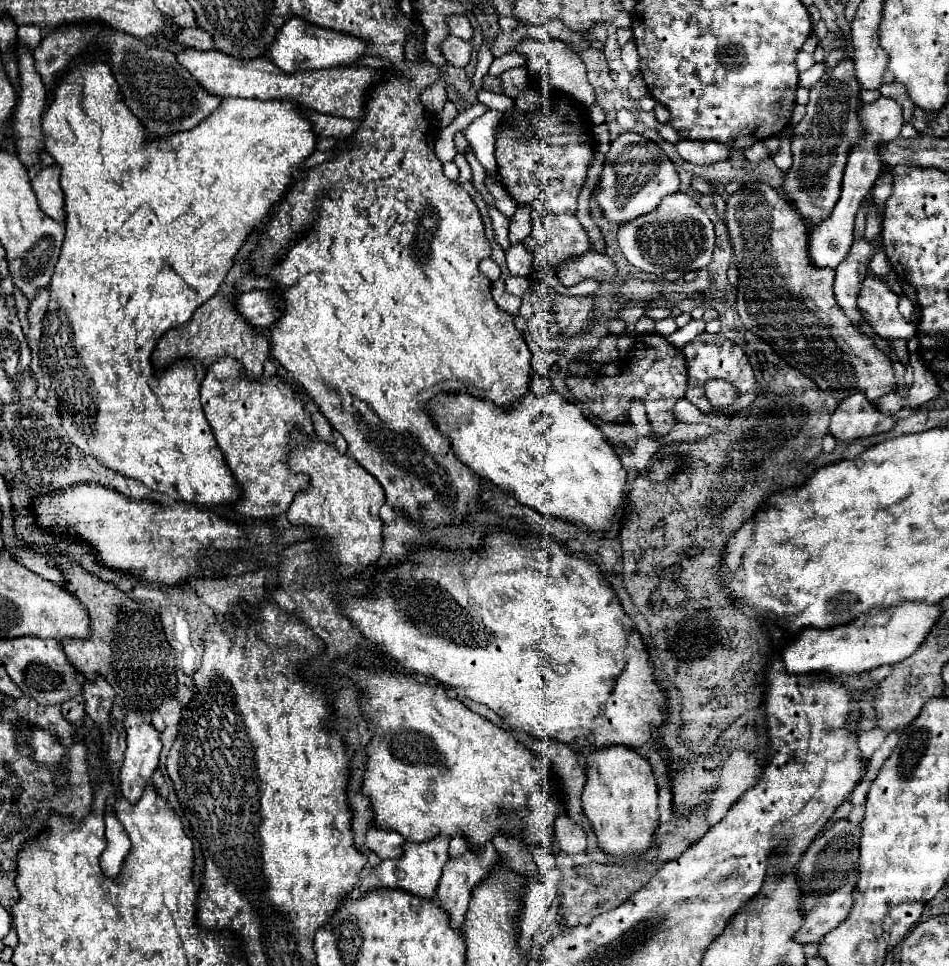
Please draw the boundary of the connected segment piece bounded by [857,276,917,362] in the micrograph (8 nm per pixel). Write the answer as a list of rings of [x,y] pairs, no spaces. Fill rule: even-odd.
[[[871,276],[865,278],[857,296],[857,308],[863,312],[863,318],[867,320],[875,336],[885,340],[885,346],[889,348],[887,356],[891,358],[891,362],[899,362],[899,354],[891,342],[893,340],[909,342],[917,334],[915,326],[899,314],[897,302],[899,296],[893,294],[883,280]]]

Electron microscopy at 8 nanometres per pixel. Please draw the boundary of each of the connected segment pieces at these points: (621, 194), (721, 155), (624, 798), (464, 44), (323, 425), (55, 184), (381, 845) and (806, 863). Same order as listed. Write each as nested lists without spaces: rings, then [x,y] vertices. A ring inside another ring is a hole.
[[[627,132],[611,142],[609,152],[605,154],[605,164],[595,194],[601,214],[617,230],[625,222],[631,222],[641,214],[653,212],[663,200],[663,196],[675,194],[677,190],[679,190],[679,176],[675,172],[673,162],[665,156],[661,146],[639,134]]]
[[[679,140],[675,144],[679,156],[691,164],[715,164],[721,160],[727,160],[729,148],[725,144],[715,144],[715,142],[689,142],[689,140]]]
[[[625,746],[583,752],[583,756],[587,760],[587,784],[581,796],[583,814],[593,828],[597,844],[611,856],[645,854],[653,846],[659,822],[657,780],[651,764]]]
[[[449,34],[445,38],[439,52],[445,56],[447,64],[455,66],[455,68],[465,68],[471,60],[471,44],[467,40],[461,40],[461,38],[453,36],[453,34]]]
[[[309,402],[307,404],[309,406],[309,412],[311,412],[311,418],[313,418],[313,422],[315,422],[315,434],[323,440],[323,442],[327,442],[327,444],[333,444],[333,430],[331,430],[331,426],[329,426],[329,422],[319,414],[319,410],[315,408],[315,404],[313,402]]]
[[[49,166],[49,168],[41,168],[35,178],[31,180],[31,186],[33,186],[33,192],[37,194],[37,200],[39,200],[39,206],[41,210],[53,218],[55,222],[65,222],[65,194],[61,190],[61,184],[59,184],[59,178],[61,178],[61,168],[59,166]]]
[[[373,826],[367,832],[365,844],[381,860],[387,860],[387,858],[399,858],[403,854],[405,838],[401,838],[401,834],[397,834],[397,832],[387,832],[387,830],[381,830],[381,828],[375,828]]]
[[[839,820],[819,838],[815,838],[815,842],[803,854],[797,866],[803,926],[795,934],[795,942],[817,942],[847,918],[853,904],[853,886],[859,872],[859,830],[861,828],[855,824]]]

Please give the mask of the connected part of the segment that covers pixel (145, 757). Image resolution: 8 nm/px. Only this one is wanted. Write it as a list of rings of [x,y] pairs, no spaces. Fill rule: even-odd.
[[[137,710],[127,712],[123,726],[127,732],[127,750],[119,772],[119,790],[129,804],[135,804],[159,766],[161,740],[159,732]]]

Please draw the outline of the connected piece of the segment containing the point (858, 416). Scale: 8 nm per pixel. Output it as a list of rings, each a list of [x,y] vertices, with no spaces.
[[[855,392],[845,398],[831,416],[831,434],[835,440],[849,442],[855,438],[867,438],[871,434],[889,432],[897,420],[889,414],[877,412],[877,408],[865,398],[863,392]]]

